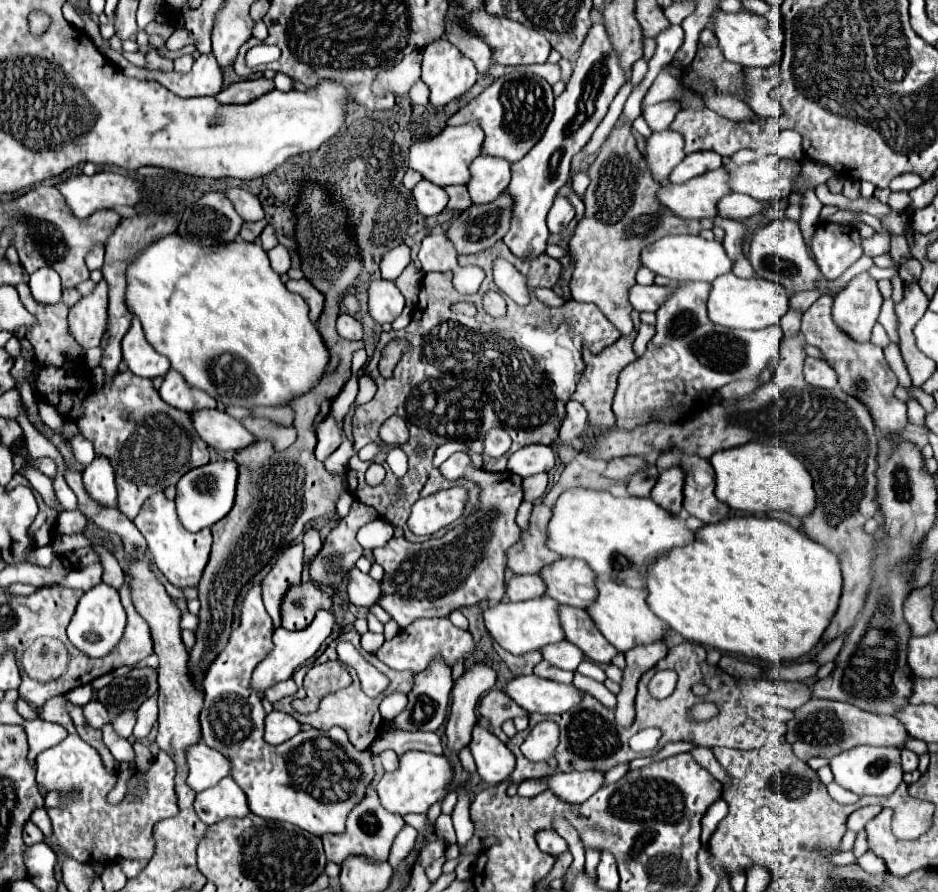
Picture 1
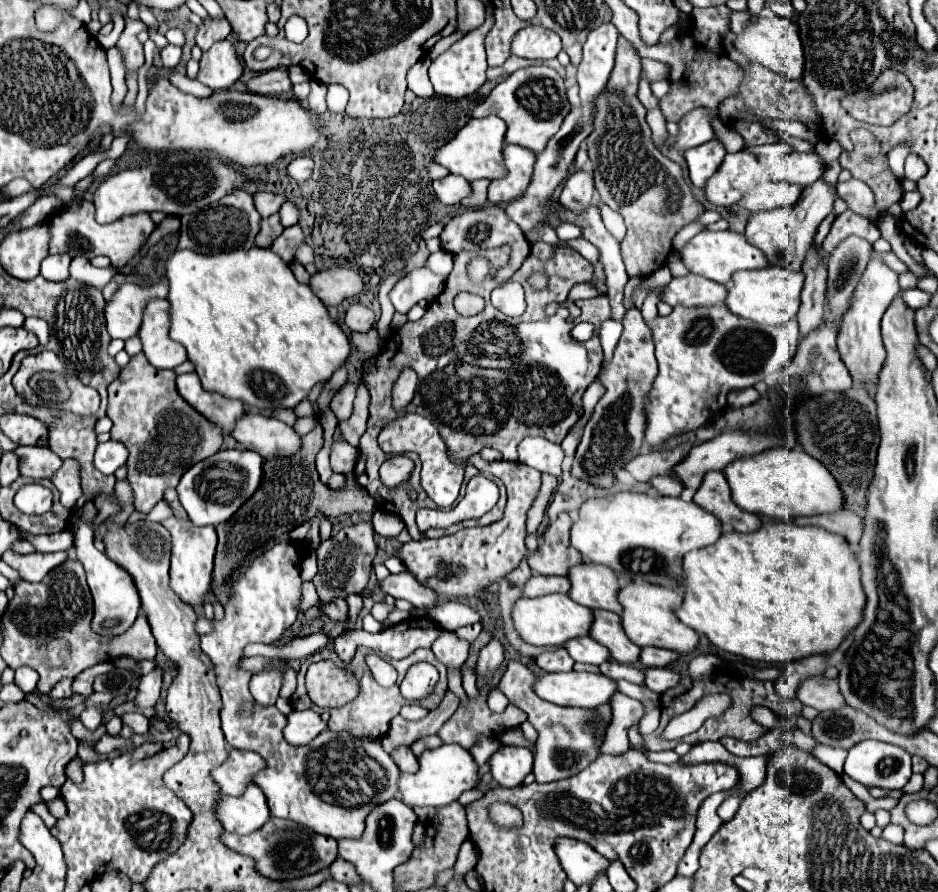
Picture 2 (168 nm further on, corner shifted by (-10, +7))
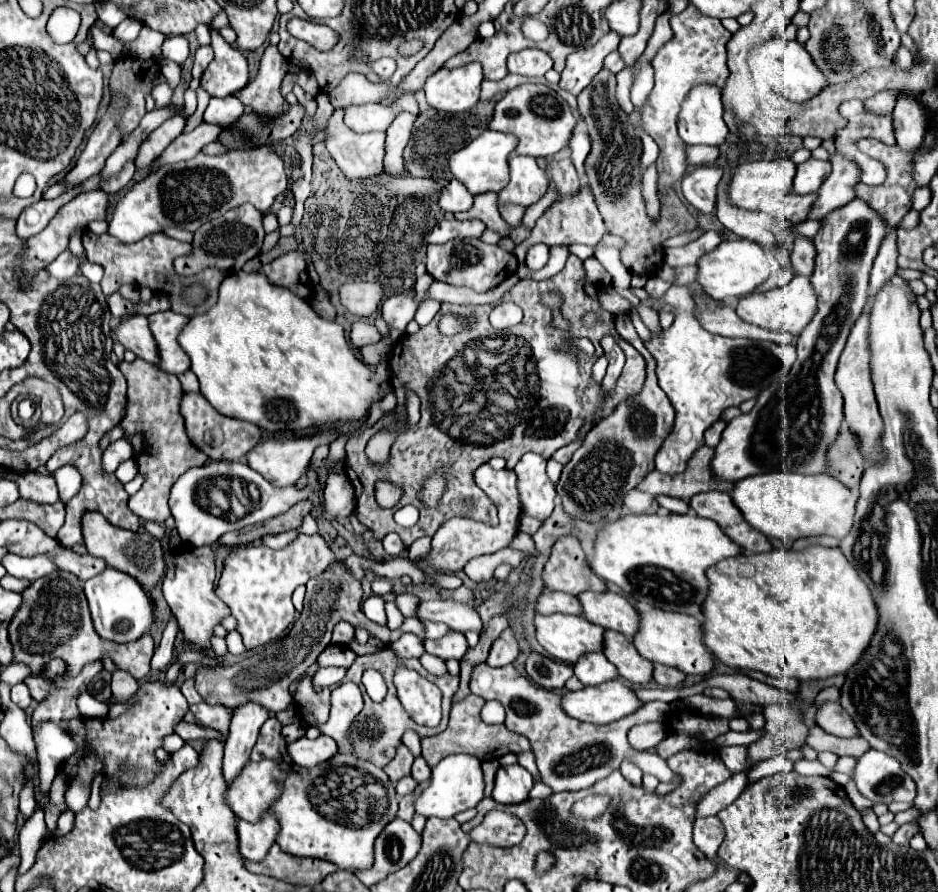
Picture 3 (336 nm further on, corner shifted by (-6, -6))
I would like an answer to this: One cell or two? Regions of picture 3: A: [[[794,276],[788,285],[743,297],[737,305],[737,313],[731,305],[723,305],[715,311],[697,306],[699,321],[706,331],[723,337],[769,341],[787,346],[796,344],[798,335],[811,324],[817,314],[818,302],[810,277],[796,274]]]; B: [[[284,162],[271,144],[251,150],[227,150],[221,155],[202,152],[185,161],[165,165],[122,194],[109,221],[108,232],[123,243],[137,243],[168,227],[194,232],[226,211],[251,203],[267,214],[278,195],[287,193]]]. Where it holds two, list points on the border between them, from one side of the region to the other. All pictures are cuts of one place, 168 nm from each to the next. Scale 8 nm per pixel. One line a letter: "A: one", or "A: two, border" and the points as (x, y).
A: two, border (736, 314), (756, 326), (769, 330), (790, 332), (797, 336)
B: one

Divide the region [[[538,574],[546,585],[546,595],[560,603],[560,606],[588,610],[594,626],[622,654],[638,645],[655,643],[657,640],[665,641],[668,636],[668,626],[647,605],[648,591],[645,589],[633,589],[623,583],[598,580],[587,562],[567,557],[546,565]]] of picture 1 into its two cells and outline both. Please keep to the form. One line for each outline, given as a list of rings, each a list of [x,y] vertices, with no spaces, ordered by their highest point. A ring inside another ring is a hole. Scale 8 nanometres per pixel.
[[[561,558],[538,574],[546,585],[546,595],[560,606],[588,610],[597,600],[596,573],[581,559]]]
[[[598,579],[596,587],[597,600],[588,607],[588,614],[593,619],[594,626],[598,627],[605,639],[619,652],[625,654],[638,645],[655,643],[657,640],[665,641],[669,633],[668,626],[658,619],[647,605],[648,591],[633,589],[623,583],[615,583],[615,581]]]

